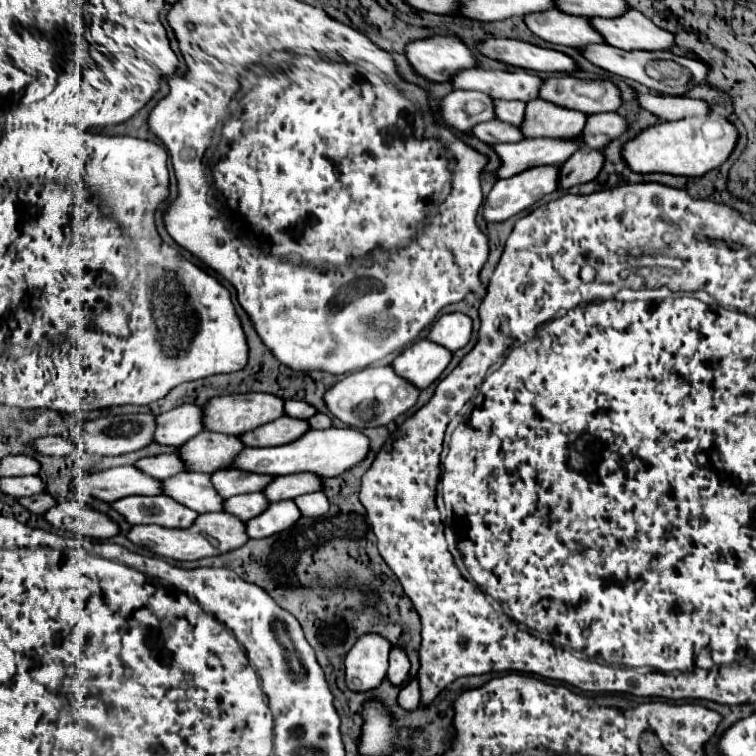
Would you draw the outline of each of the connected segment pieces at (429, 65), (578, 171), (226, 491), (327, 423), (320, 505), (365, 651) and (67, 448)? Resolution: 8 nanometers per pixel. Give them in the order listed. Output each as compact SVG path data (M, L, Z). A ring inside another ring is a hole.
M434 35L406 45L414 69L430 81L448 81L462 69L478 67L478 55L460 37Z
M586 147L578 149L574 157L570 157L570 161L560 167L560 187L568 189L572 185L592 181L602 171L602 161L606 161L606 157L602 157L602 151Z
M220 469L216 473L212 473L212 483L216 487L216 491L228 499L234 495L242 495L242 493L254 493L254 491L264 491L266 485L270 485L274 477L270 475L260 475L260 473L246 473L240 469Z
M316 413L314 417L308 419L308 423L312 429L328 429L328 427L332 427L332 417L324 415L324 413Z
M316 491L316 493L306 493L302 497L294 499L296 505L300 507L304 517L320 517L324 513L328 513L330 509L330 501L326 497L324 491Z
M364 633L346 655L346 683L352 691L368 691L382 683L388 671L390 641Z
M42 437L34 441L34 447L44 455L70 455L78 451L76 443L72 443L68 437Z

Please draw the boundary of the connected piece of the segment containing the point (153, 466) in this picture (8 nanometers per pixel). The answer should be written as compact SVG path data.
M170 453L170 455L156 455L136 461L136 467L156 479L166 479L166 477L174 477L174 473L184 473L186 461L182 461L178 453Z

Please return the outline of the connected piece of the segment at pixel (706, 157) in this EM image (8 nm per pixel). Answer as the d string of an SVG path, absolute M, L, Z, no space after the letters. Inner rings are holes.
M722 115L710 117L688 117L678 121L662 121L654 127L644 129L638 137L630 139L622 157L636 173L672 173L686 177L700 177L720 167L734 151L738 143L738 129Z

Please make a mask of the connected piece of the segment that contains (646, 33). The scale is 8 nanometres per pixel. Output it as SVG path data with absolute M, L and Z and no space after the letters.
M630 9L622 17L614 19L594 17L590 19L590 23L594 23L594 27L604 35L608 45L614 45L618 49L658 51L670 49L674 45L674 35L670 31L654 25L646 15L636 9Z

